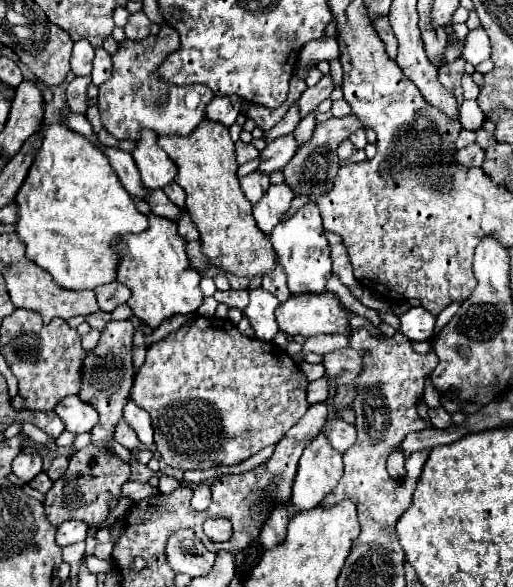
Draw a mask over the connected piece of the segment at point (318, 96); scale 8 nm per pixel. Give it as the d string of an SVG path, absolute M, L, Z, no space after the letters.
M323 76L317 86L307 88L307 90L301 94L301 98L297 100L297 110L299 110L301 118L305 118L307 114L315 112L317 106L319 106L325 98L329 98L329 94L333 92L333 88L335 88L335 86L333 86L331 76Z

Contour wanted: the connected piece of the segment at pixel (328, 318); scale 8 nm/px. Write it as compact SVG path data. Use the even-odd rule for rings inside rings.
M335 292L291 296L287 302L277 306L275 316L277 316L279 330L283 330L289 336L295 336L295 334L301 334L305 338L315 336L315 334L345 334L345 336L349 336L353 332L353 328L349 326L349 310L343 308L343 304Z

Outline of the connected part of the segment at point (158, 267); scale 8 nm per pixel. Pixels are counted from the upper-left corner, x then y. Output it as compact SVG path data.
M147 216L149 228L141 234L125 234L115 240L113 246L125 246L127 252L121 256L117 266L117 280L127 284L131 290L131 298L127 304L131 306L133 314L141 318L151 328L157 328L165 318L173 314L193 314L201 302L203 294L199 290L201 276L189 266L185 254L185 238L179 236L177 224L169 218L161 216Z

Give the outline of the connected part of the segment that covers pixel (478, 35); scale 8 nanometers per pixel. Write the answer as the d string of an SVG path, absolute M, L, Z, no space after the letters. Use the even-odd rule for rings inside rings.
M483 26L469 30L467 38L465 38L465 52L463 58L469 60L473 66L477 66L479 62L487 60L491 56L491 46L489 46L489 36L485 32Z

